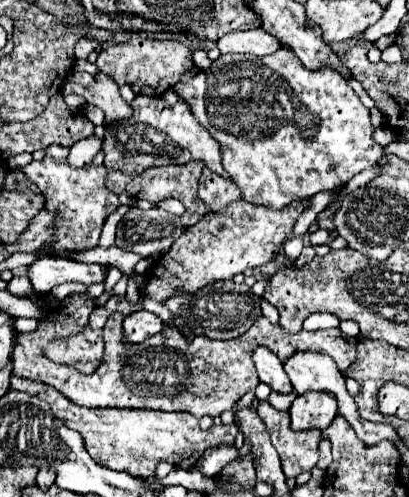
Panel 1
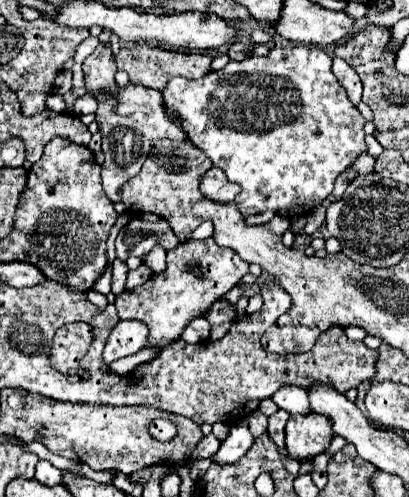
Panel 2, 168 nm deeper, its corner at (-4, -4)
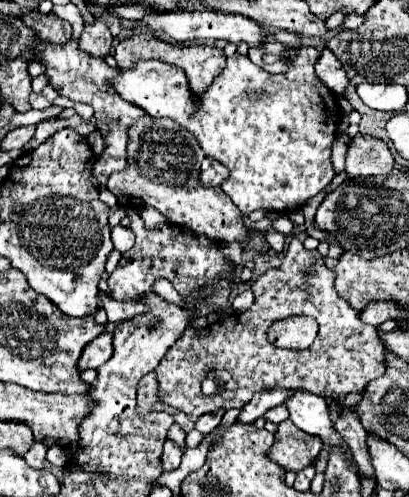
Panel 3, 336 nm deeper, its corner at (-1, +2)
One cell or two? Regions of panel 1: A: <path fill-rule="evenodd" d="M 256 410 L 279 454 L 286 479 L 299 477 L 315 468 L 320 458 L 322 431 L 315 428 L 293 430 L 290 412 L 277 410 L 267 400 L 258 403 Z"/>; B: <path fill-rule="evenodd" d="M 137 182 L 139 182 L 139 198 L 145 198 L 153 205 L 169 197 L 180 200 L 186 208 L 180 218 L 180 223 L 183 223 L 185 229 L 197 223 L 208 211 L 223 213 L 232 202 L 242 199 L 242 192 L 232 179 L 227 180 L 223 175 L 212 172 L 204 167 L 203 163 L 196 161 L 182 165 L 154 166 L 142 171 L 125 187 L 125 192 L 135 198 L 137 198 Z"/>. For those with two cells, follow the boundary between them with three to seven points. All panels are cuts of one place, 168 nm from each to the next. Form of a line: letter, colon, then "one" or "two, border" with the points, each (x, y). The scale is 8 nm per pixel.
A: one
B: two, border (204, 167), (198, 177), (196, 195), (207, 206), (208, 210)

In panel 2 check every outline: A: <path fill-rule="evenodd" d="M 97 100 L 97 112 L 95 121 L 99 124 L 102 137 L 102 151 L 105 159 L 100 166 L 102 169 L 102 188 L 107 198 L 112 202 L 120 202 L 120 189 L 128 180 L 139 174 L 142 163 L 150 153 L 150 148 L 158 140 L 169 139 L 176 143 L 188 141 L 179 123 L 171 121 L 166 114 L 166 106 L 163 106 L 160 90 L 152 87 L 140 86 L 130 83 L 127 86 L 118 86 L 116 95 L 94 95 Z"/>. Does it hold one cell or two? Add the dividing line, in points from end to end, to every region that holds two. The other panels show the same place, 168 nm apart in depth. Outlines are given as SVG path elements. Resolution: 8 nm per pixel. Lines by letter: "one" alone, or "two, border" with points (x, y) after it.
A: one

